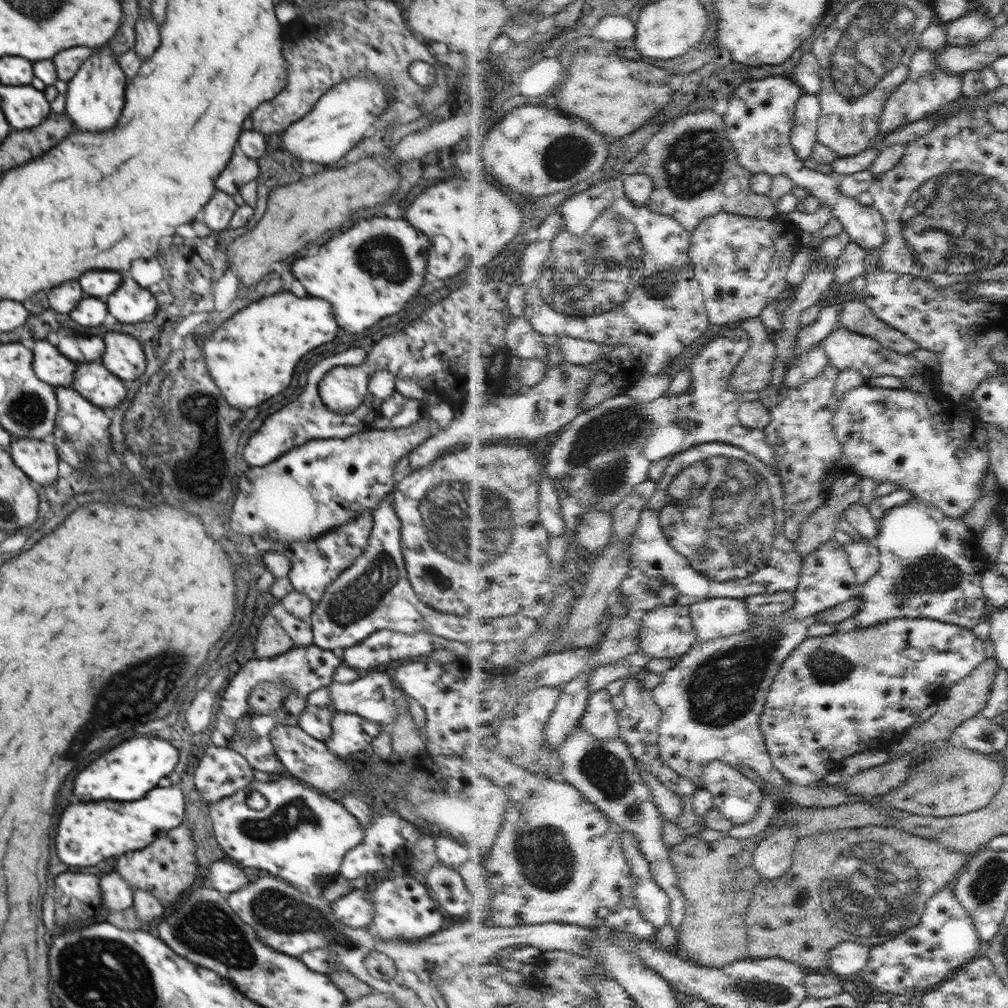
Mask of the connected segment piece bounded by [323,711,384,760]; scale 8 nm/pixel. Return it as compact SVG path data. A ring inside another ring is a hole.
M342 711L333 714L330 726L331 733L323 743L342 760L352 752L369 749L371 742L384 729L379 722Z

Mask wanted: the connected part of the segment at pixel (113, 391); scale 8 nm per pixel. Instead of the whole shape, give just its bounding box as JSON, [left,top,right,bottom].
[71,361,126,412]

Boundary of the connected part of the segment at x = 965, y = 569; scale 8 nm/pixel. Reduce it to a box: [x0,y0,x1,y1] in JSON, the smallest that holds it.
[855,497,991,630]

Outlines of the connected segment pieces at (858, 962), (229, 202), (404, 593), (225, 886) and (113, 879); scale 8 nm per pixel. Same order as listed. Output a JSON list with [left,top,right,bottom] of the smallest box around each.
[[831,941,873,976],[200,190,238,233],[309,494,486,651],[206,862,253,895],[99,869,134,913]]

